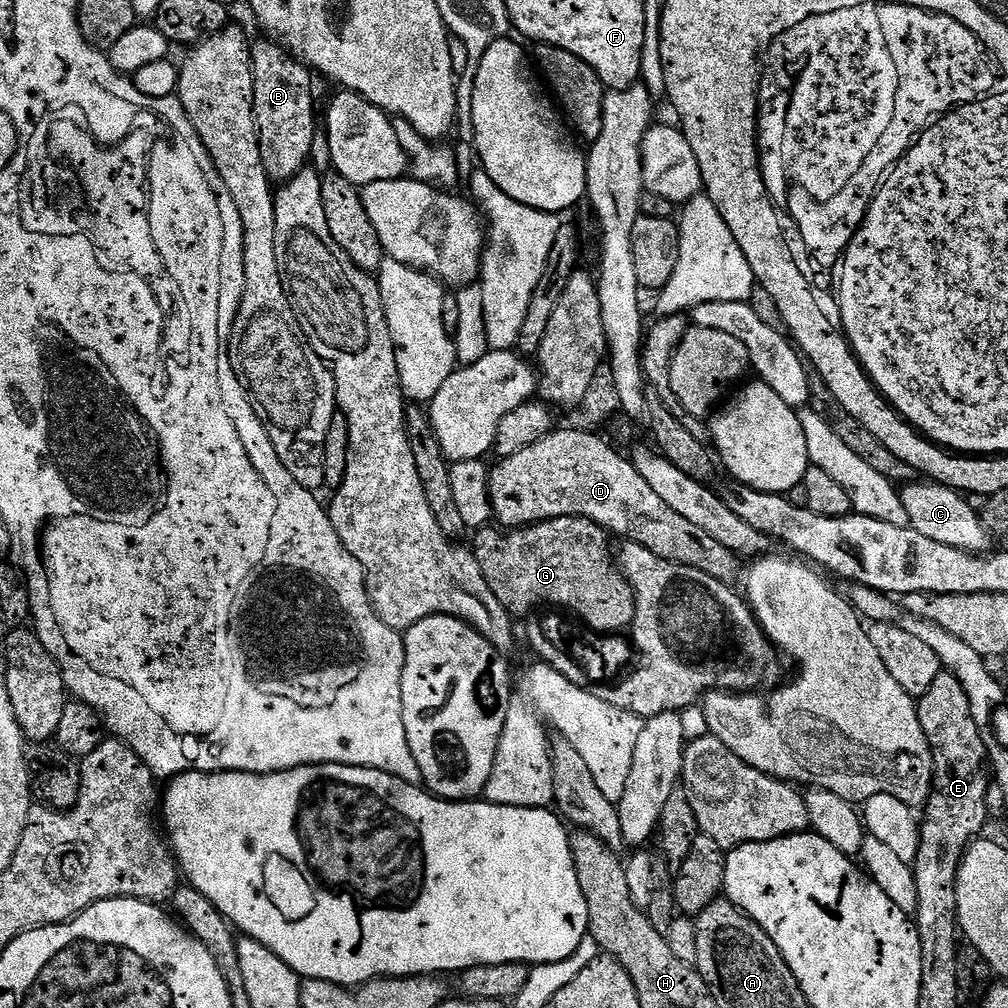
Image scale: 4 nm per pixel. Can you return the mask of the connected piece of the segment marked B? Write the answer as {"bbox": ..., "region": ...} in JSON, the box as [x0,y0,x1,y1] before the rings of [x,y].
{"bbox":[251,38,318,182],"region":[[[263,38],[251,45],[252,77],[254,78],[254,102],[256,133],[260,139],[262,166],[273,182],[294,178],[309,163],[314,134],[318,129],[318,112],[312,101],[313,73],[300,63],[286,48],[272,38]]]}

